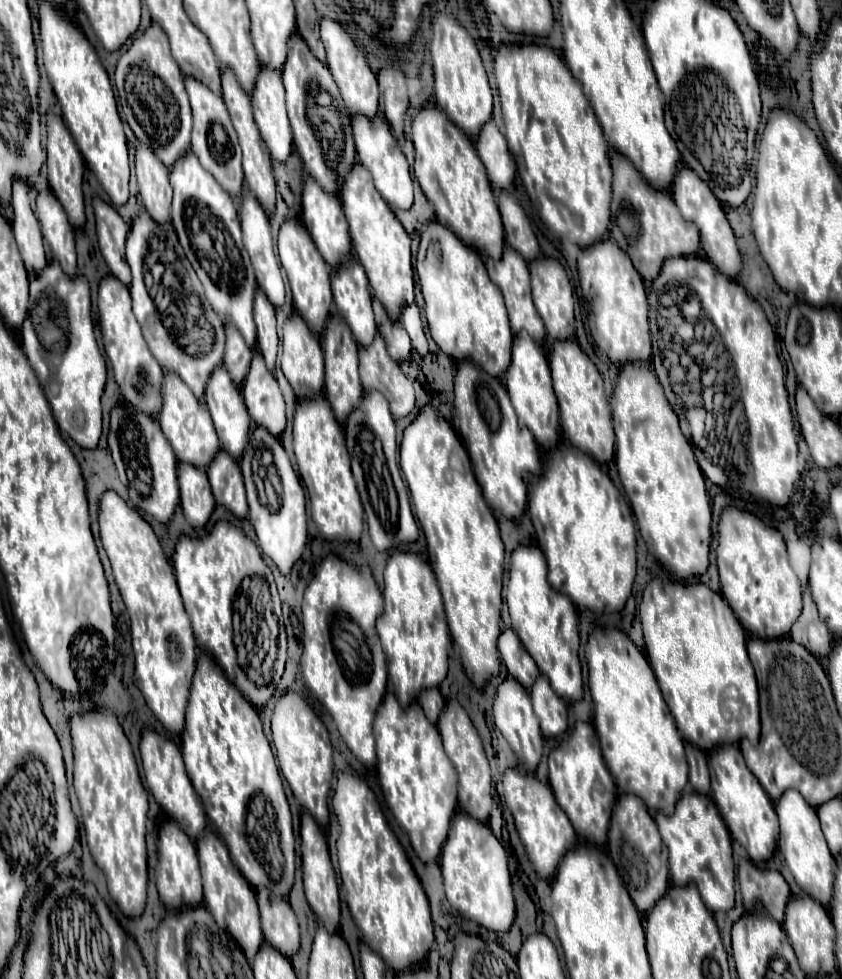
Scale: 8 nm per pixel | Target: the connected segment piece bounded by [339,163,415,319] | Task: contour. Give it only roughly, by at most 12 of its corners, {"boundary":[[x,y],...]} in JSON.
{"boundary":[[355,165],[341,189],[353,251],[395,319],[415,299],[411,239]]}

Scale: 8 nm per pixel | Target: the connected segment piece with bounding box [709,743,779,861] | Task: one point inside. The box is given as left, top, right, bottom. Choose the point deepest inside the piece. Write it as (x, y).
(749, 813)

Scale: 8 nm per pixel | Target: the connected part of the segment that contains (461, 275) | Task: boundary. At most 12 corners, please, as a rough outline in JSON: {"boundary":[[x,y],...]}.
{"boundary":[[433,221],[417,275],[431,337],[503,377],[513,333],[481,255]]}

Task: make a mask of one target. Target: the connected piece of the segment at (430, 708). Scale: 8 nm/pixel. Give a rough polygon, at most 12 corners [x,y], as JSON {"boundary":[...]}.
{"boundary":[[423,689],[419,695],[427,719],[437,723],[445,707],[439,689]]}

